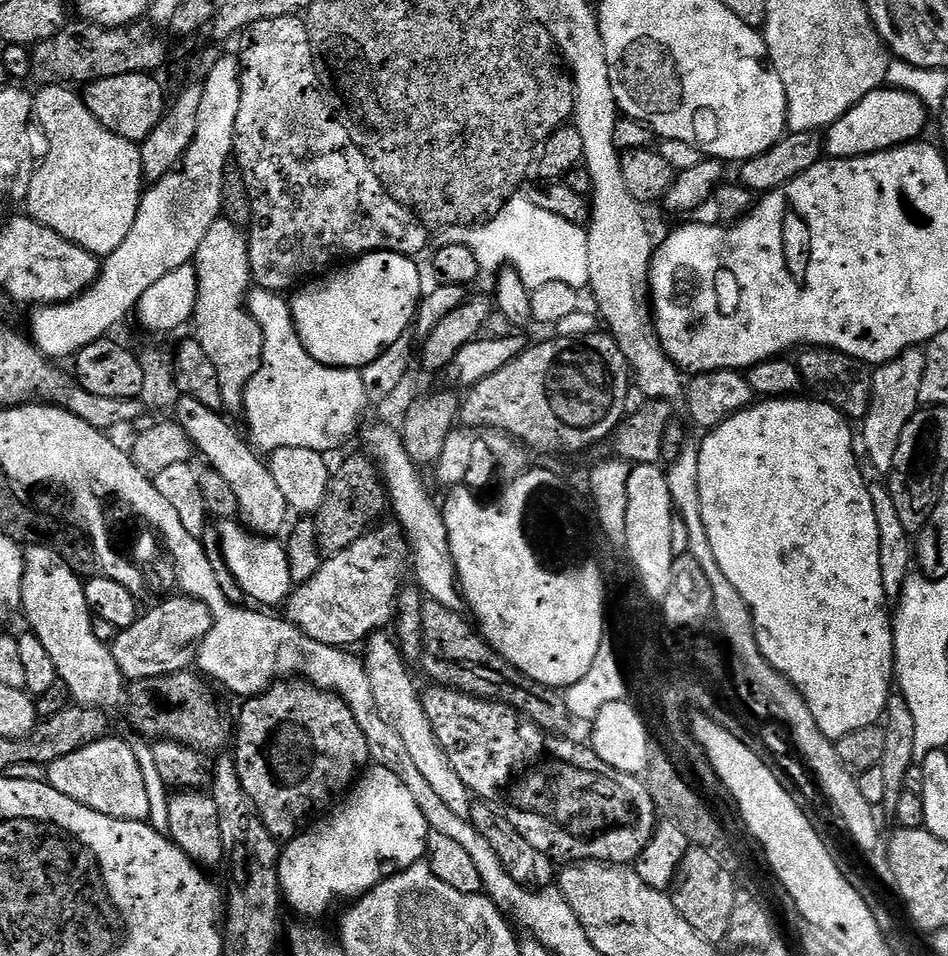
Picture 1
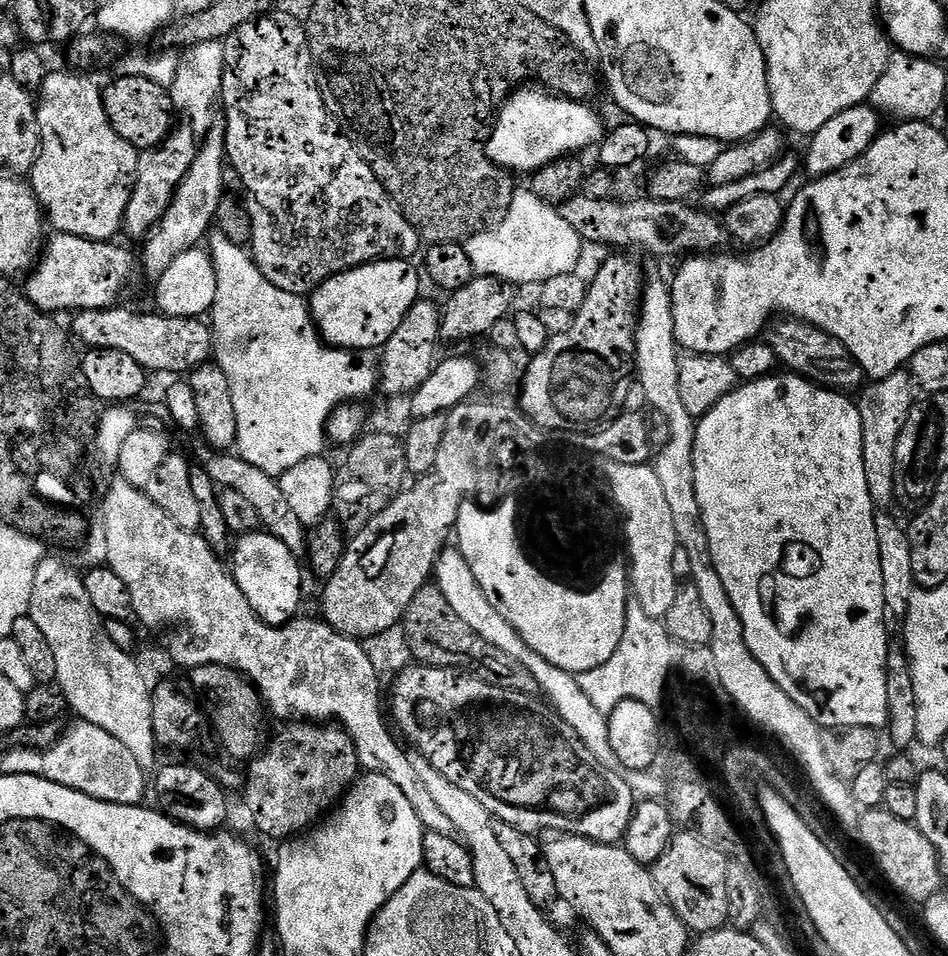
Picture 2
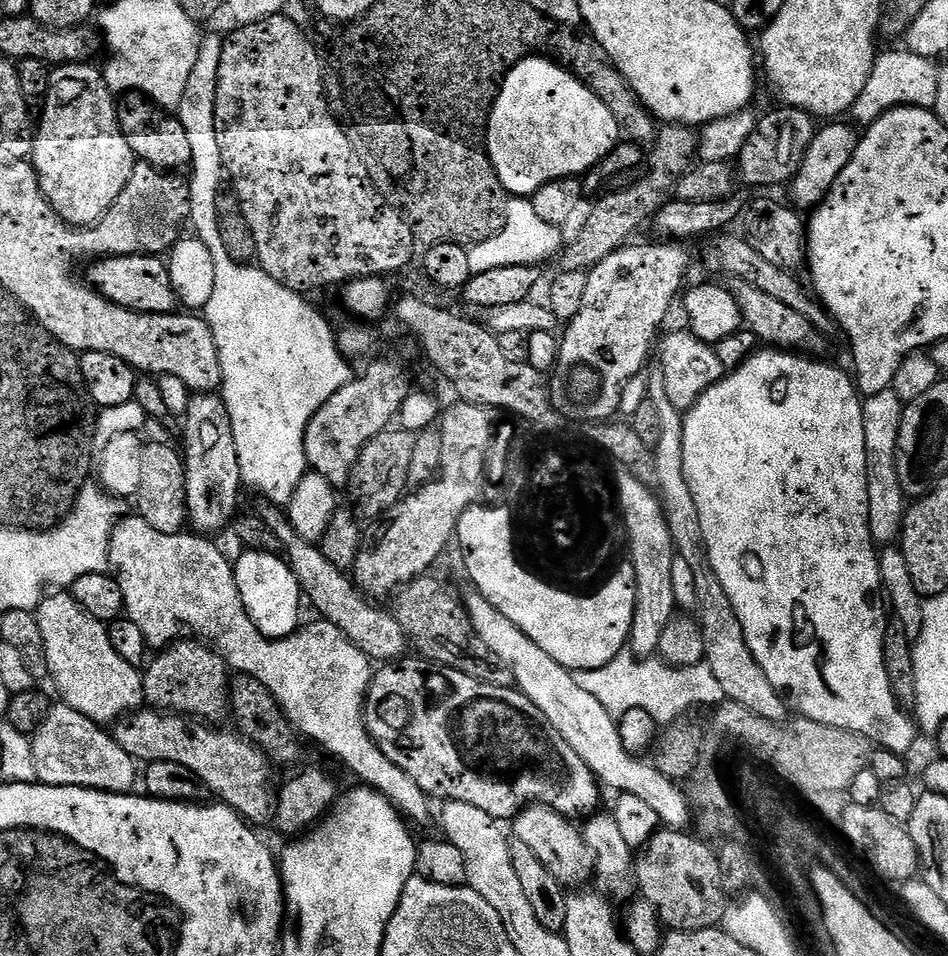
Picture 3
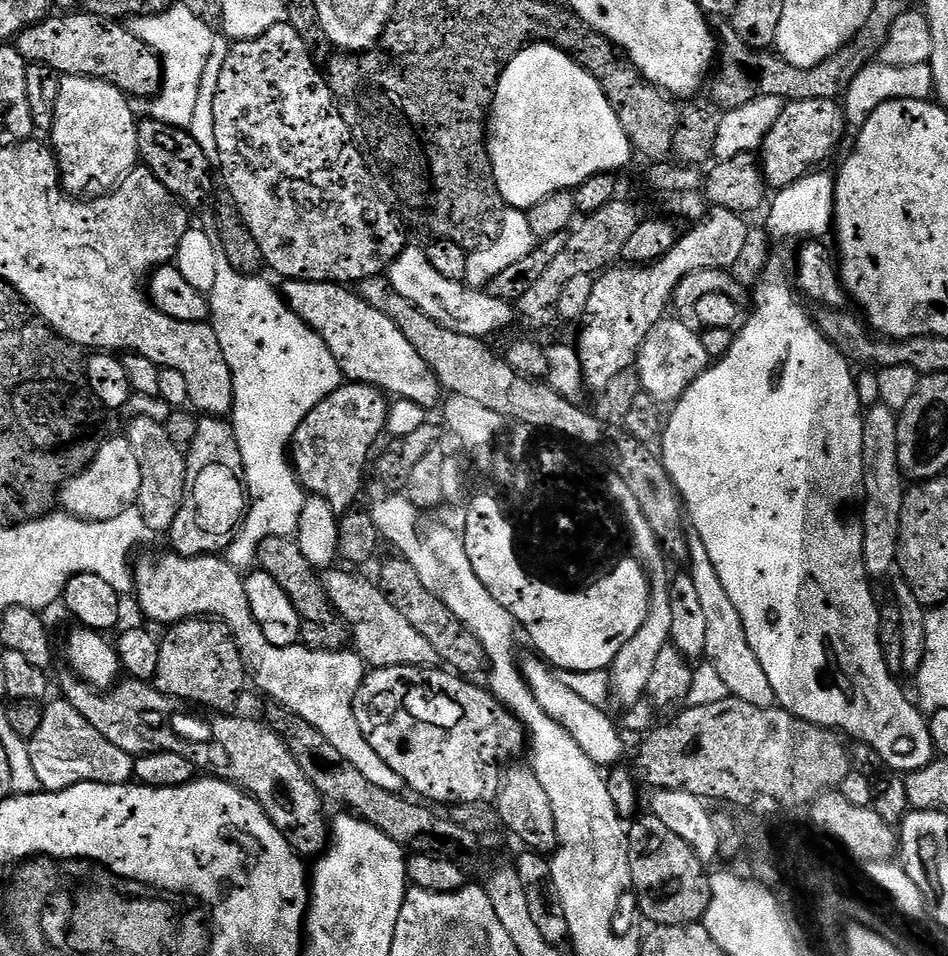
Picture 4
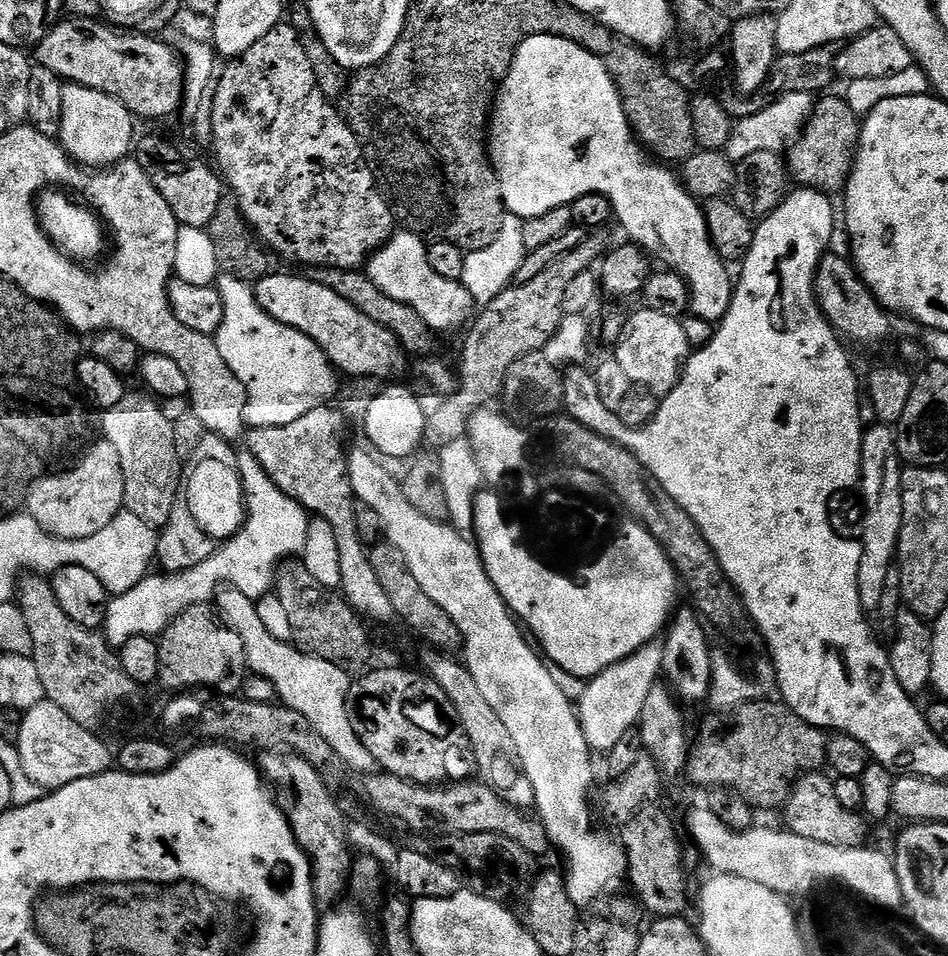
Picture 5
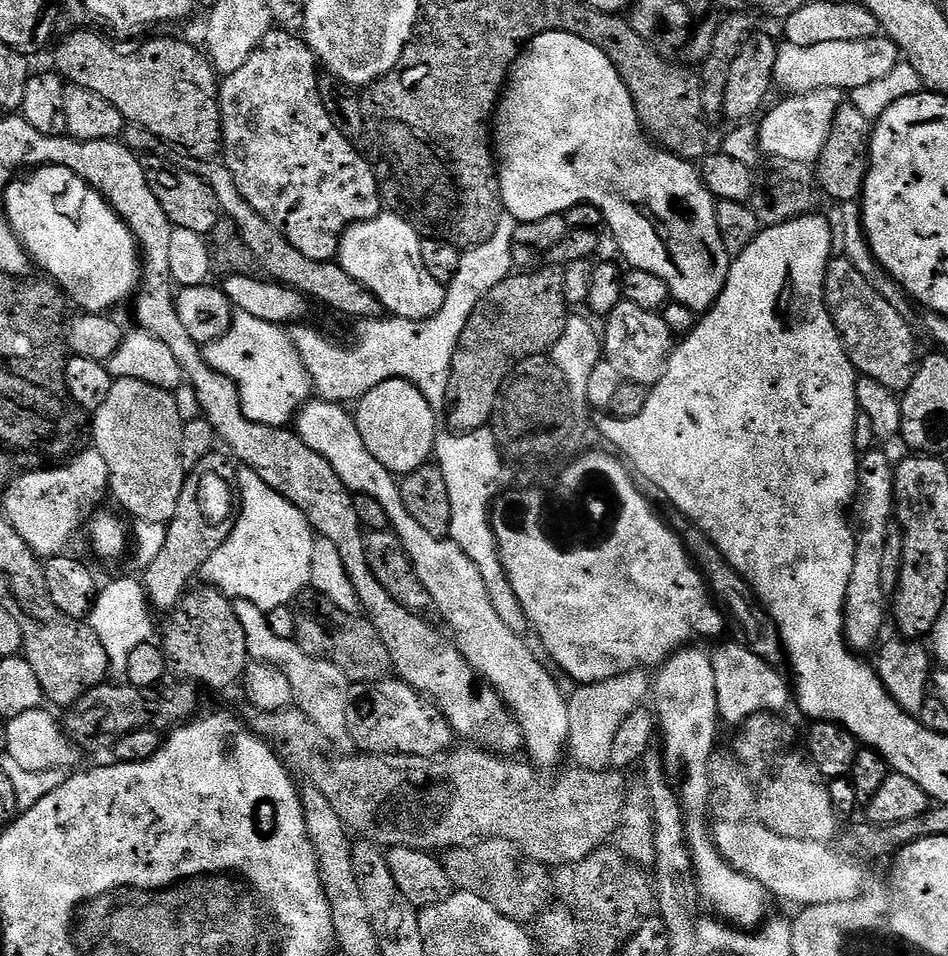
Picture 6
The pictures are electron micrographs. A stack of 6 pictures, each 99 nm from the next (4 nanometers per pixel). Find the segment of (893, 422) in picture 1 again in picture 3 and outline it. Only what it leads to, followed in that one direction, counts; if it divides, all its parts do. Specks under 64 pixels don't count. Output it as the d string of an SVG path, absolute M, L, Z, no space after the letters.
M889 390L867 397L863 401L863 406L862 430L866 434L870 530L877 545L888 546L899 537L900 530L904 527L906 511L906 497L898 482L898 470L896 469L896 443L898 442L898 430L902 426L905 401L898 398L895 390Z

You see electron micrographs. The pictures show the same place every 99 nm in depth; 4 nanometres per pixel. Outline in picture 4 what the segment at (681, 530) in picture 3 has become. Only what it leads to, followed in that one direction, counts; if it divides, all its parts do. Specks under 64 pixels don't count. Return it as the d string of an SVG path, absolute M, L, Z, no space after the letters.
M694 531L688 533L686 567L694 578L694 586L698 589L702 611L706 617L706 650L704 656L718 670L722 682L726 682L726 690L729 696L738 698L742 702L750 702L750 706L773 707L776 704L774 686L770 686L770 678L766 678L766 670L762 670L762 665L758 663L758 657L754 655L754 650L750 650L750 642L746 642L746 626L742 626L742 614L738 614L734 602L730 602L730 594L726 594L726 586L722 586L722 578L718 578L718 570L714 570L714 562L710 562L710 554L706 551L706 545Z

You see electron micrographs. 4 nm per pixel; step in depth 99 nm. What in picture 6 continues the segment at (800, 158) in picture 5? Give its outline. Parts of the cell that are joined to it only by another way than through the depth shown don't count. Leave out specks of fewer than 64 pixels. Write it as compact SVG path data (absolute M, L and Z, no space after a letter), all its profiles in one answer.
M845 102L837 110L830 126L826 146L820 159L814 165L816 182L820 185L821 193L835 202L846 200L859 201L864 195L864 183L868 177L868 165L872 155L873 121L860 113L851 102Z

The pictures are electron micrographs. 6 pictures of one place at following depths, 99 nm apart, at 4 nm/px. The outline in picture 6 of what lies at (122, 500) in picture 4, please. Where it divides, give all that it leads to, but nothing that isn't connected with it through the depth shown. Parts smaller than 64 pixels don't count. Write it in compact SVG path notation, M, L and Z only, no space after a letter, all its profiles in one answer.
M92 446L89 452L81 451L63 466L21 472L2 494L2 512L26 542L26 546L30 546L30 550L37 556L59 556L65 551L64 543L79 528L81 531L82 521L89 515L88 508L94 507L109 492L106 458L102 458L102 454Z

